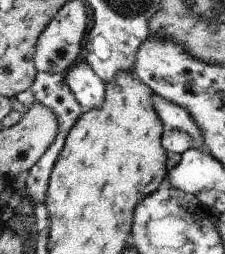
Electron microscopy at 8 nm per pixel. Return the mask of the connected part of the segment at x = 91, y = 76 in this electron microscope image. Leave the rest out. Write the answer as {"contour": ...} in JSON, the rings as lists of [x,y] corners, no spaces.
{"contour":[[[86,62],[68,68],[62,75],[82,112],[99,107],[104,95],[103,81]]]}

